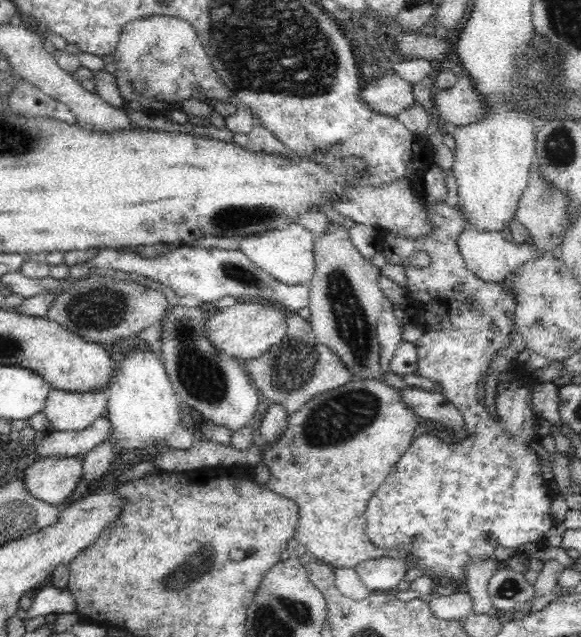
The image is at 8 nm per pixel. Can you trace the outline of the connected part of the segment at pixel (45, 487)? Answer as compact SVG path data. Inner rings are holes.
M56 456L35 460L22 479L26 494L51 506L62 504L75 490L82 475L82 460Z

